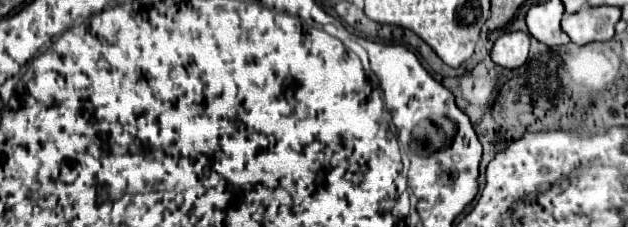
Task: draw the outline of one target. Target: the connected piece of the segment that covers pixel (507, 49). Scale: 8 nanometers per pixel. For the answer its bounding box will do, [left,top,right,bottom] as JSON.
[491,32,529,68]

